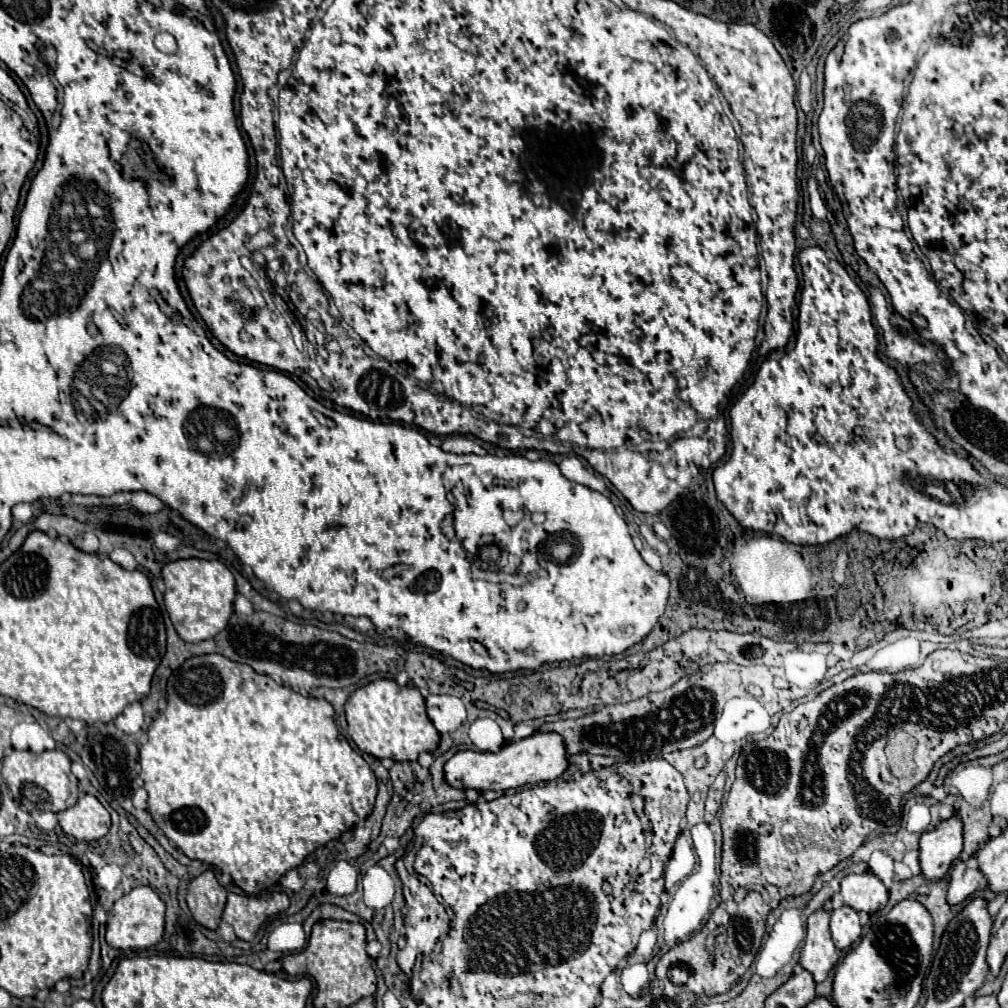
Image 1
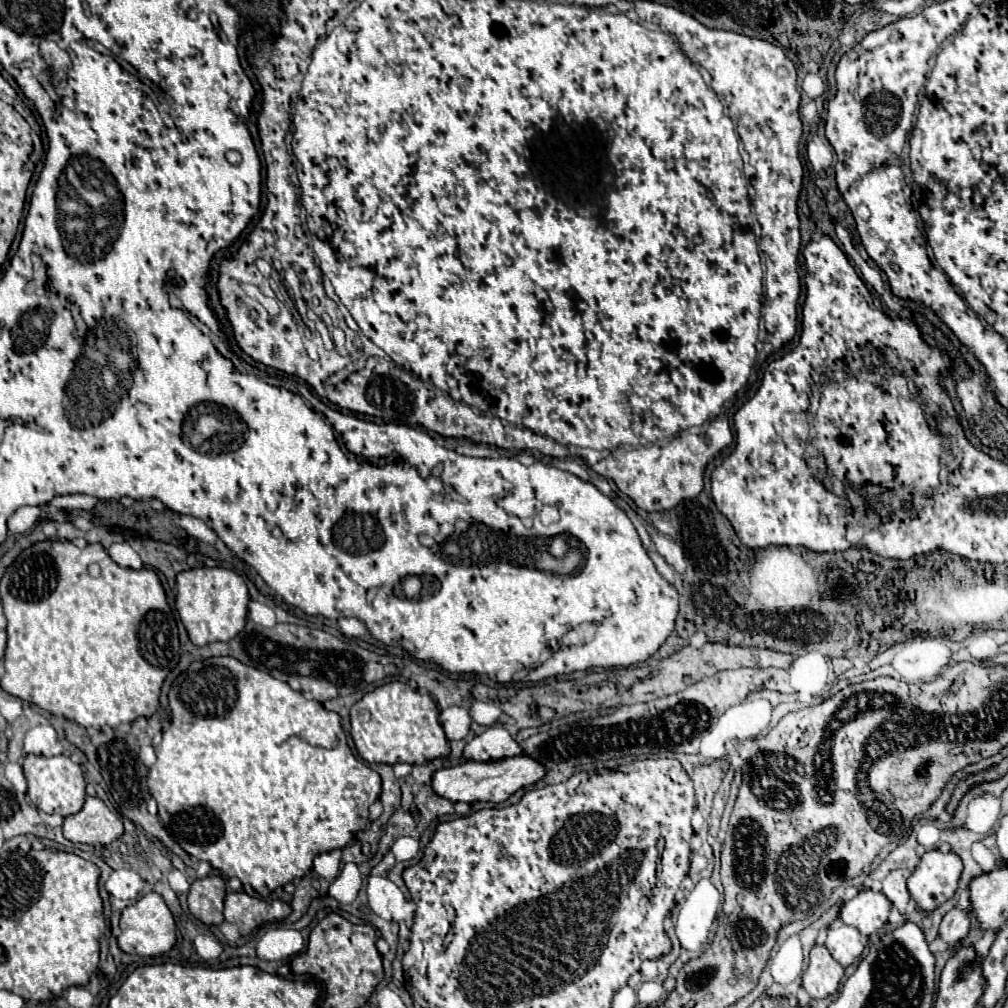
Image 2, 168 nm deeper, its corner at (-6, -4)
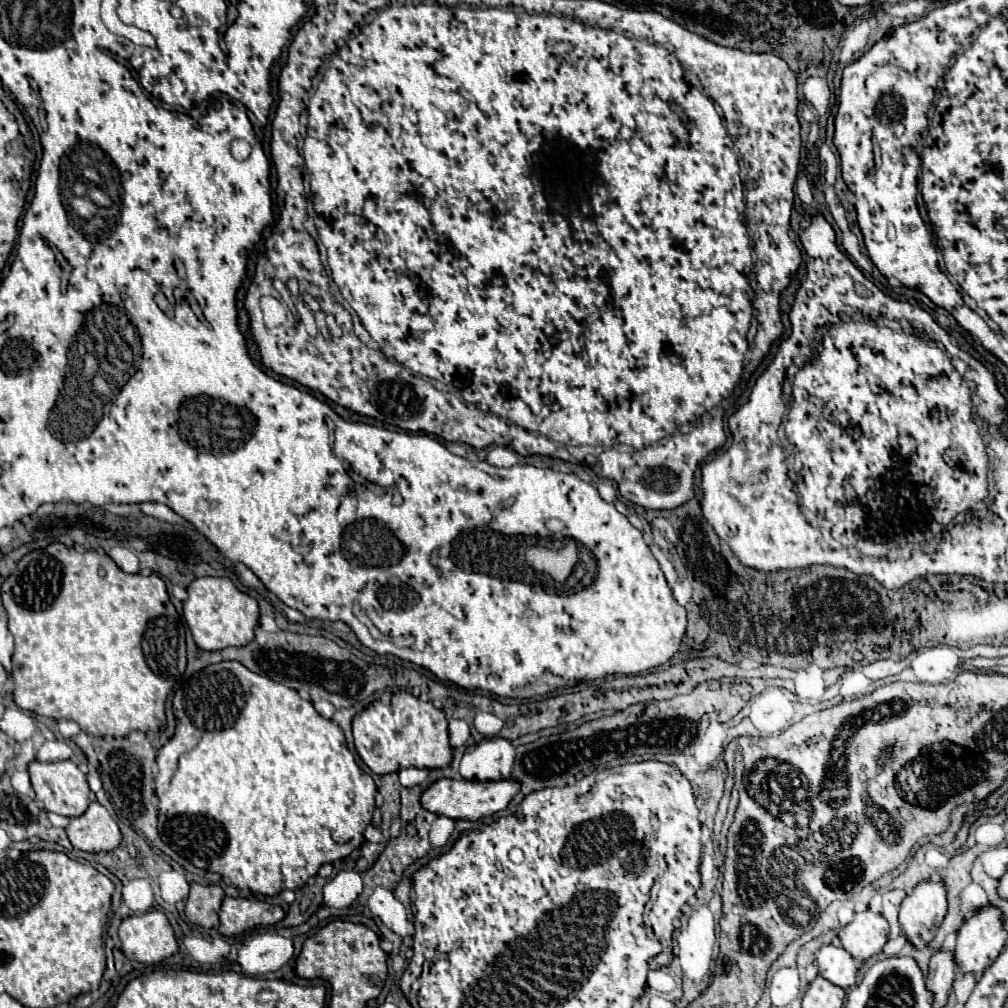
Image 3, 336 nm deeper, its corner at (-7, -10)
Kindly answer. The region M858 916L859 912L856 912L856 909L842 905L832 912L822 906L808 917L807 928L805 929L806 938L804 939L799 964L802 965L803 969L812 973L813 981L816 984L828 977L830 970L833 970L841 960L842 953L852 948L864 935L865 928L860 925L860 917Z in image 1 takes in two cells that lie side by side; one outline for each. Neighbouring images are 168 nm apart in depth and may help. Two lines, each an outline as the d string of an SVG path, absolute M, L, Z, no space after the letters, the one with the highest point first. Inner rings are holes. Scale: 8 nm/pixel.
M842 905L831 912L829 929L834 945L841 951L848 951L864 935L865 928L860 925L859 912Z
M824 906L812 913L807 920L806 935L799 964L812 973L816 984L828 977L842 958L843 951L836 948L831 937L829 921L831 912Z

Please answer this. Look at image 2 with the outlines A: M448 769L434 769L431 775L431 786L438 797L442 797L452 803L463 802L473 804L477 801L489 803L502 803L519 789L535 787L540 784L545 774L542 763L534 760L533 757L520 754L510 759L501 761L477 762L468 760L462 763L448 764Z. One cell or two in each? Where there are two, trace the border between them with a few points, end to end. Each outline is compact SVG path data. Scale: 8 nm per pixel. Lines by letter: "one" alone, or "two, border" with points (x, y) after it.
A: one

